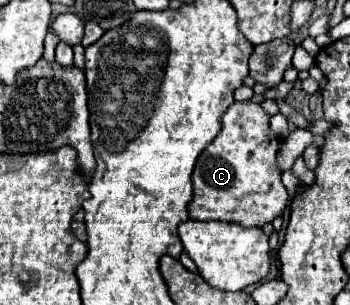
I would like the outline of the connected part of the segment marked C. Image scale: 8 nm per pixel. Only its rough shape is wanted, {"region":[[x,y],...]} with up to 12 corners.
{"region":[[234,102],[196,162],[190,218],[262,228],[288,202],[280,138]]}

